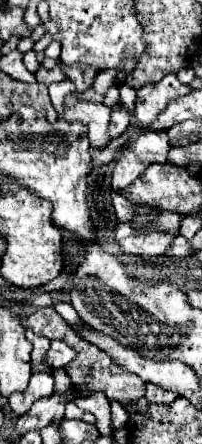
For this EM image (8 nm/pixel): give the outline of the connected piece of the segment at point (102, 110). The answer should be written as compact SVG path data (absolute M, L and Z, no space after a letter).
M76 93L66 95L64 99L64 119L66 121L80 121L88 127L90 149L102 149L110 143L108 137L108 123L110 123L110 107L104 103L90 103Z

